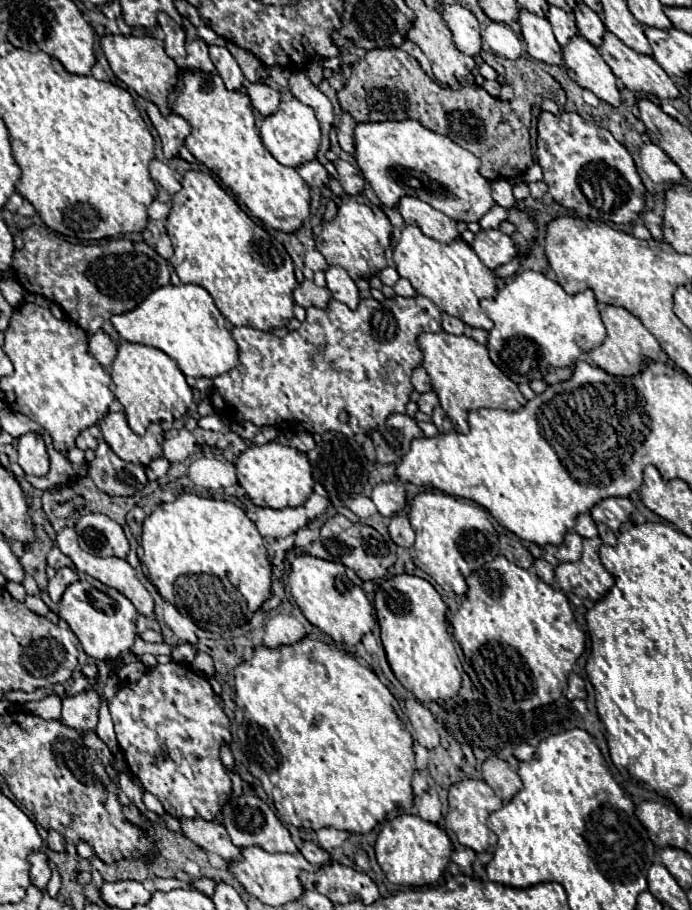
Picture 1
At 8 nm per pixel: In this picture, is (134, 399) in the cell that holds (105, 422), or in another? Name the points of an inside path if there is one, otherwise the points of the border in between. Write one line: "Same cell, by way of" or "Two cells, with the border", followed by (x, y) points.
Two cells, with the border (123, 412), (128, 420), (130, 429), (138, 435), (145, 435), (146, 429), (151, 424), (160, 423)

